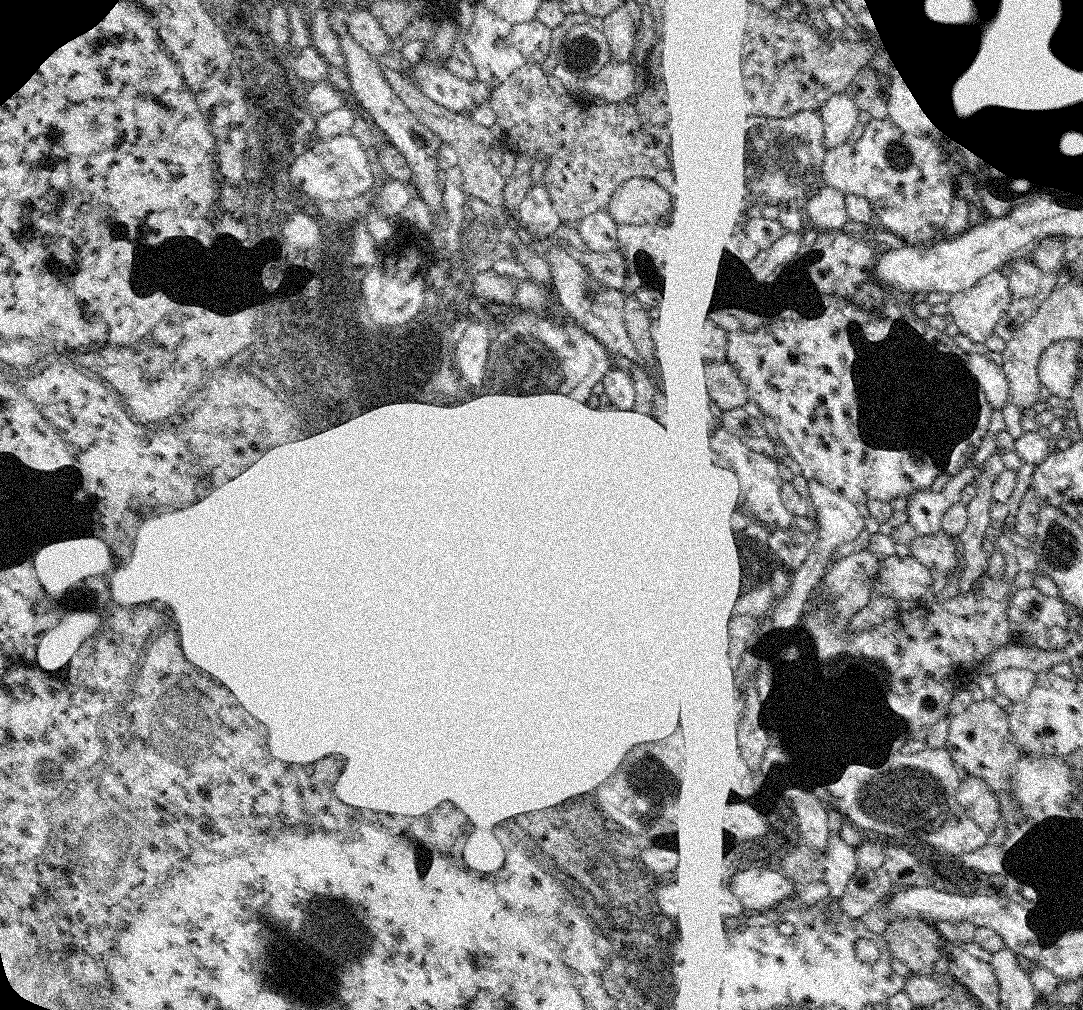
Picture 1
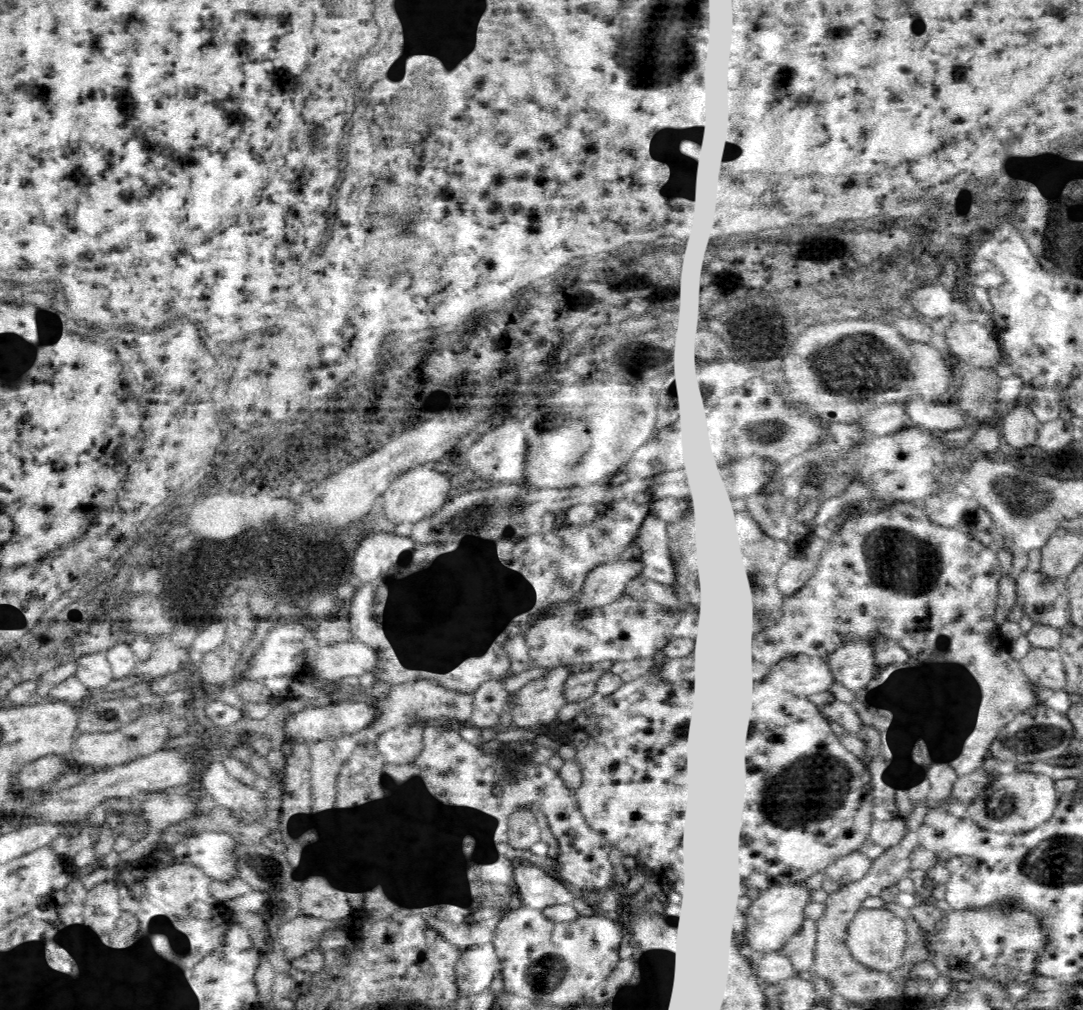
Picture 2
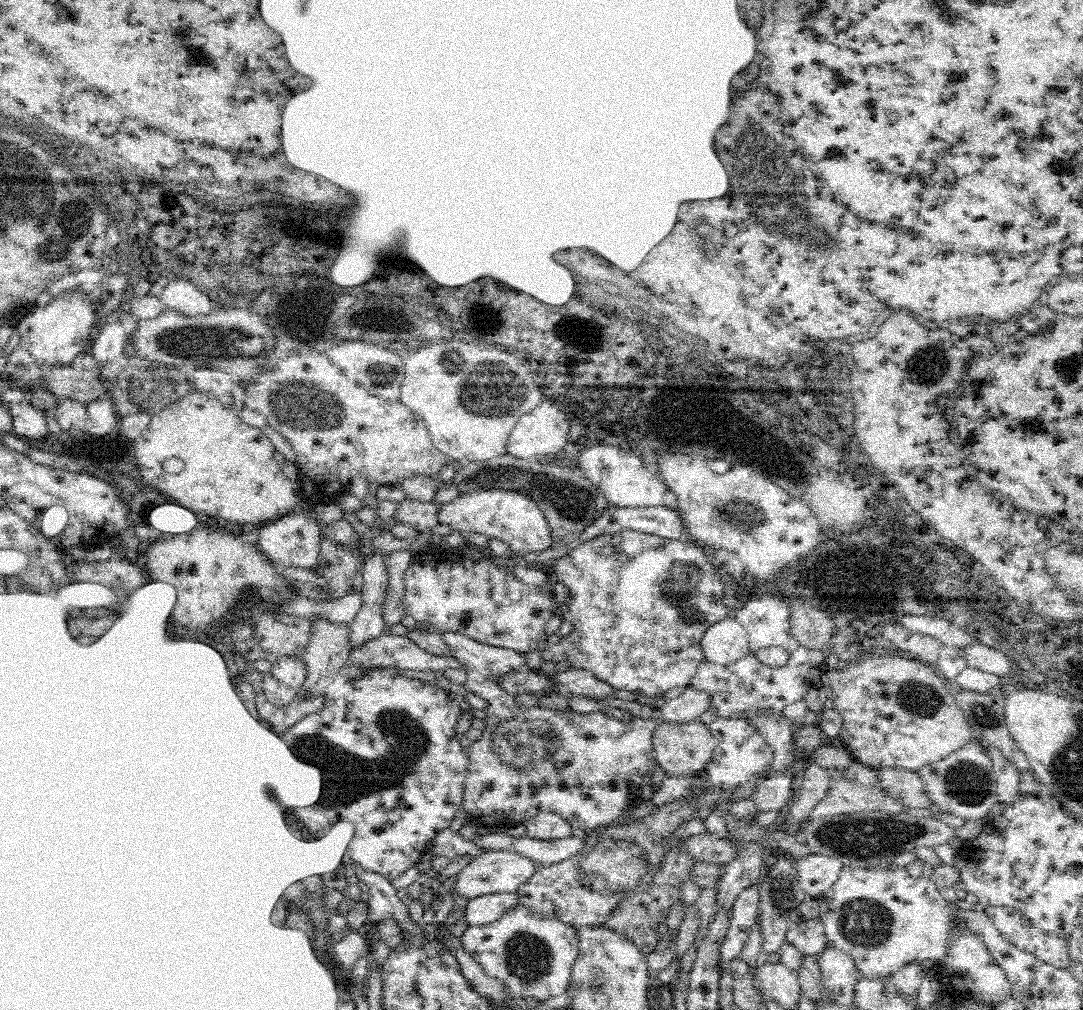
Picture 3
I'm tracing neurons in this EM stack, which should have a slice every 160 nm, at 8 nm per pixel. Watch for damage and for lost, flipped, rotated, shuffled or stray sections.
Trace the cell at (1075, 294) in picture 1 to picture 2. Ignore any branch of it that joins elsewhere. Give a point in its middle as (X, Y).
(862, 987)

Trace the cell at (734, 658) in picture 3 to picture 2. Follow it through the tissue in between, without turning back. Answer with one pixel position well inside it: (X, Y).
(353, 659)

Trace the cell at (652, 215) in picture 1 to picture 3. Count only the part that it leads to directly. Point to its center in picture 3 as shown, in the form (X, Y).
(680, 752)

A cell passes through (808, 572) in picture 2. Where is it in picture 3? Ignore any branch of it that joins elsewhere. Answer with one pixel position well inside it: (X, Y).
(295, 541)

